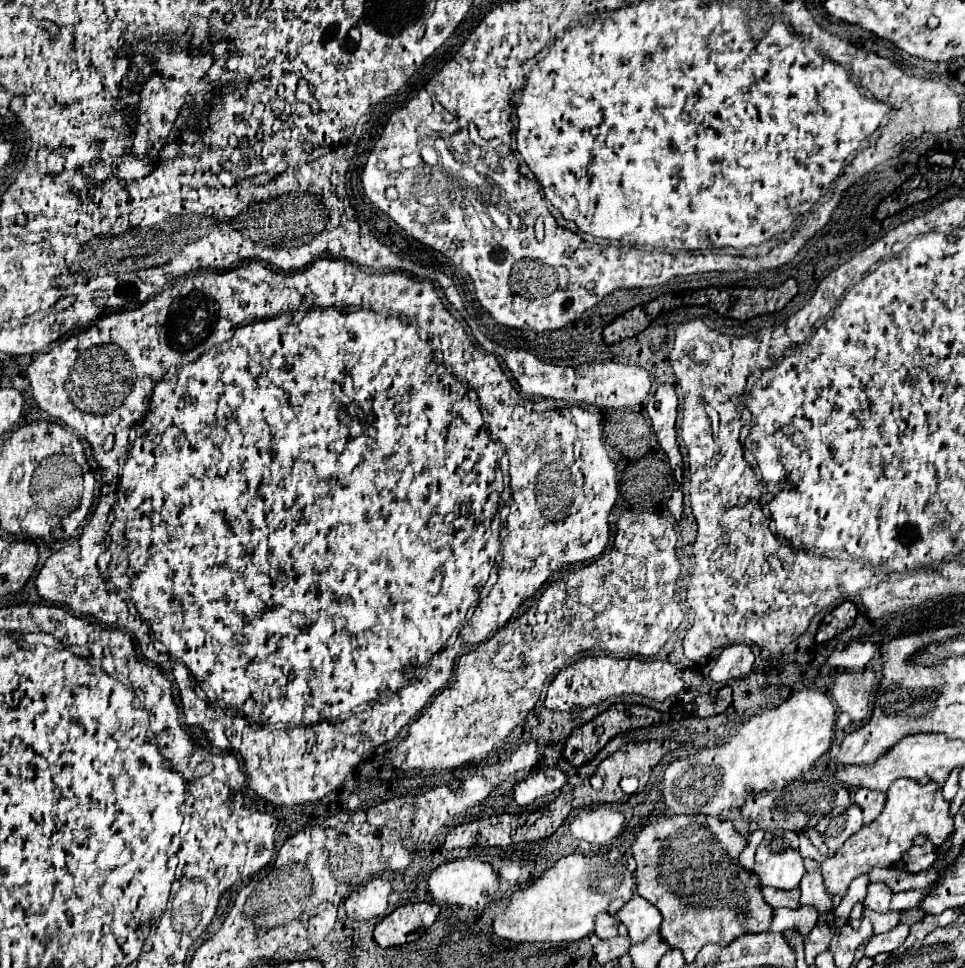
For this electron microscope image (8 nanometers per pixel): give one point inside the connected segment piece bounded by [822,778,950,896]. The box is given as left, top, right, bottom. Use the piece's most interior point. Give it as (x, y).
(879, 844)

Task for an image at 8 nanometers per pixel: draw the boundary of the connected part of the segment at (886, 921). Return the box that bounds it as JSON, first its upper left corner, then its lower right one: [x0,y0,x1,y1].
[862,906,898,932]

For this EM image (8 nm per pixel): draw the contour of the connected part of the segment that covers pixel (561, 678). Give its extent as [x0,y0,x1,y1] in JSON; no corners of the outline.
[546,656,684,712]

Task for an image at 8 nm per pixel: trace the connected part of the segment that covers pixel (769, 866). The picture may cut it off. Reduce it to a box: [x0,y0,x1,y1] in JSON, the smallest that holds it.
[754,830,804,890]

